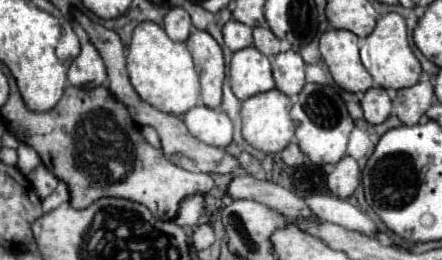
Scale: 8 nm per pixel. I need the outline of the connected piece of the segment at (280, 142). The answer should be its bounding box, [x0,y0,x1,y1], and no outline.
[241,88,295,154]

